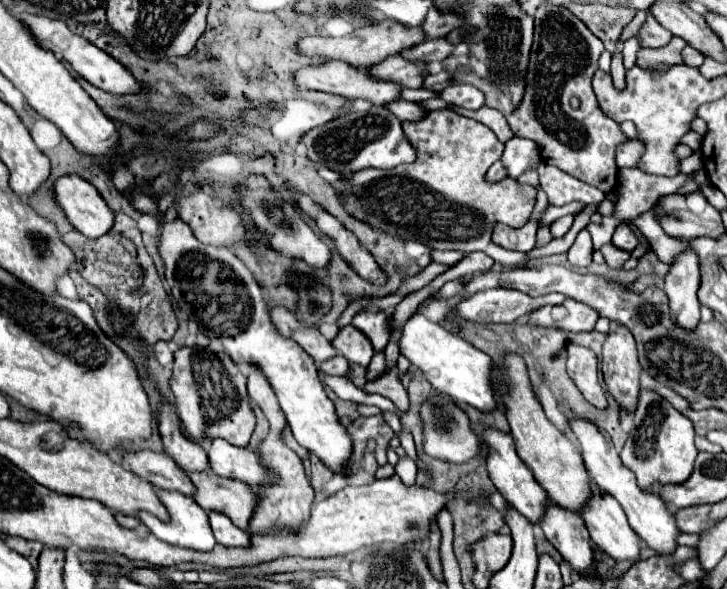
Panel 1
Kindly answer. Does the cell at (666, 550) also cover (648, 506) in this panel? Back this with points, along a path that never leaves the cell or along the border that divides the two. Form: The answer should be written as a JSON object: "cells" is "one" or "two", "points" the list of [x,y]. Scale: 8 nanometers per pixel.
{"cells":"one","points":[[666,539]]}

